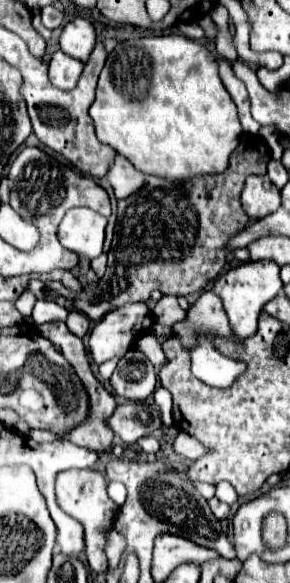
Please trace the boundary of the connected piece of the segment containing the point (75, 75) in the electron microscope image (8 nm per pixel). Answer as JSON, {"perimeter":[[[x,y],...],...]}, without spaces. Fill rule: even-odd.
{"perimeter":[[[62,50],[52,54],[50,60],[50,82],[60,90],[72,90],[82,74],[84,64],[72,56],[66,56]]]}

